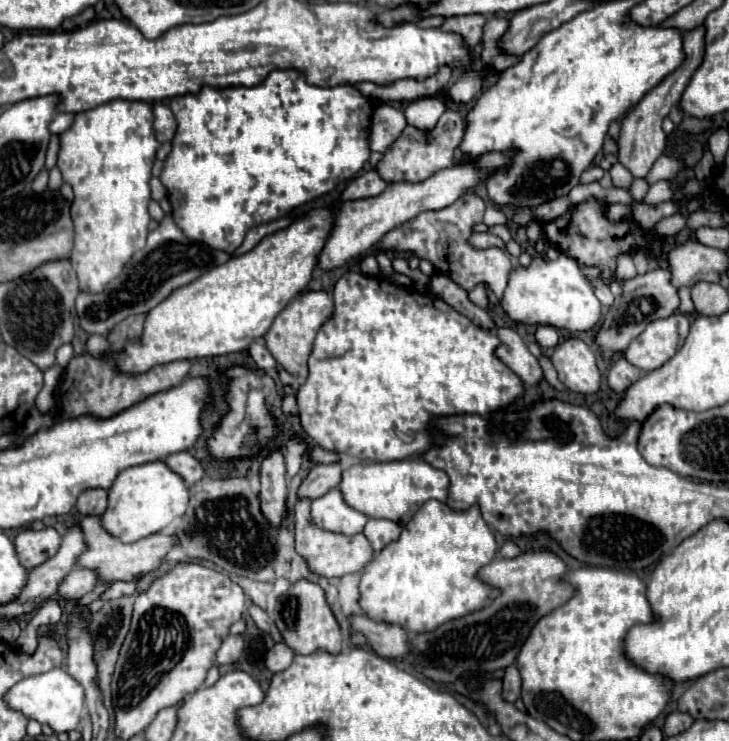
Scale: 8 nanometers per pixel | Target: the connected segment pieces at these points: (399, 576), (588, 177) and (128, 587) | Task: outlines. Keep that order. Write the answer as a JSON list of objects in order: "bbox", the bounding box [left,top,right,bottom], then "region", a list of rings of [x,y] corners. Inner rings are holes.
[{"bbox":[360,500,500,634],"region":[[[428,500],[402,528],[400,540],[386,546],[364,568],[360,578],[360,608],[376,622],[404,626],[410,634],[432,632],[440,624],[488,606],[500,590],[478,578],[478,570],[494,560],[496,538],[474,504],[464,512]]]},{"bbox":[580,166,604,184],"region":[[[592,166],[592,168],[588,168],[582,176],[580,176],[580,183],[582,184],[590,184],[590,182],[596,182],[596,180],[600,180],[602,176],[604,176],[604,168],[600,168],[600,166]]]},{"bbox":[102,582,136,600],"region":[[[114,582],[106,594],[102,596],[104,600],[112,600],[112,598],[120,598],[120,596],[126,596],[126,594],[134,594],[136,592],[136,582]]]}]

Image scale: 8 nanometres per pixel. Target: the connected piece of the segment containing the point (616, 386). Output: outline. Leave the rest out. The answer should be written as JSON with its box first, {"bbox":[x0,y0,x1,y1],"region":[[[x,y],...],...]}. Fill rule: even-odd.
{"bbox":[608,358,640,392],"region":[[[626,358],[616,360],[608,372],[608,384],[614,392],[624,392],[638,378],[640,378],[640,370],[636,366],[632,366]]]}

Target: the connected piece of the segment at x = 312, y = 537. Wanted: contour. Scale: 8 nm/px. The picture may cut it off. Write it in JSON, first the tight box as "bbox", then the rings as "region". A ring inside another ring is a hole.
{"bbox":[294,498,374,578],"region":[[[300,498],[294,506],[294,512],[296,512],[296,552],[302,558],[306,558],[308,566],[312,566],[312,570],[316,570],[316,574],[326,576],[326,578],[362,572],[362,568],[374,558],[374,550],[372,550],[368,538],[364,534],[346,536],[346,534],[336,534],[336,532],[328,532],[328,530],[318,528],[310,518],[310,502],[312,502],[310,498]]]}

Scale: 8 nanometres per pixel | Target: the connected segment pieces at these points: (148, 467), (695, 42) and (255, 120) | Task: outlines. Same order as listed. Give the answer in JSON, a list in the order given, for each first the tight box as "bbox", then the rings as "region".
[{"bbox":[102,460,188,542],"region":[[[162,460],[126,468],[108,490],[108,510],[102,514],[104,526],[122,542],[136,542],[166,528],[174,518],[184,516],[188,508],[188,488],[180,474],[172,472]]]},{"bbox":[618,26,706,178],"region":[[[698,26],[690,32],[684,34],[684,52],[686,52],[686,60],[682,66],[678,66],[670,76],[666,76],[656,88],[652,88],[630,112],[628,116],[622,120],[622,128],[620,128],[620,152],[618,152],[618,160],[634,174],[634,178],[646,178],[646,174],[650,172],[654,160],[662,154],[664,146],[666,146],[666,134],[662,130],[662,120],[664,116],[670,112],[672,106],[676,106],[692,78],[692,74],[696,72],[696,68],[702,64],[704,60],[704,34],[706,28]]]},{"bbox":[160,68,374,254],"region":[[[292,68],[290,70],[272,70],[264,82],[250,86],[250,88],[244,88],[244,86],[236,86],[236,88],[204,86],[198,94],[174,96],[170,100],[170,110],[176,116],[178,128],[172,138],[172,150],[170,150],[168,158],[164,160],[164,170],[160,174],[160,180],[168,190],[168,200],[172,206],[174,222],[176,222],[176,226],[180,226],[180,230],[184,232],[186,238],[192,238],[194,242],[204,242],[204,244],[212,246],[214,250],[222,250],[228,254],[232,254],[242,244],[242,240],[250,228],[278,220],[278,218],[286,216],[292,208],[302,206],[314,198],[320,198],[322,194],[328,194],[344,178],[352,178],[366,164],[366,160],[370,156],[368,134],[370,134],[370,114],[374,110],[372,102],[368,98],[364,98],[360,92],[356,92],[352,86],[334,86],[334,88],[312,86],[306,82],[306,78],[300,70],[292,70]]]}]

